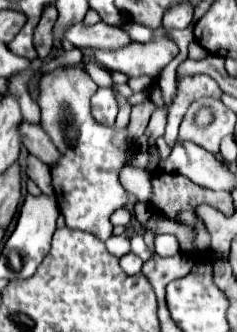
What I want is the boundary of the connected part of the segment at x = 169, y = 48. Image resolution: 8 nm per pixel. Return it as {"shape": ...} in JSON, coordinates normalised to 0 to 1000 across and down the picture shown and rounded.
{"shape":[[[675,81],[650,99],[641,130],[540,130],[506,148],[388,148],[397,178],[456,214],[515,214],[540,232],[641,226],[658,232],[743,166],[751,142],[700,111]]]}

